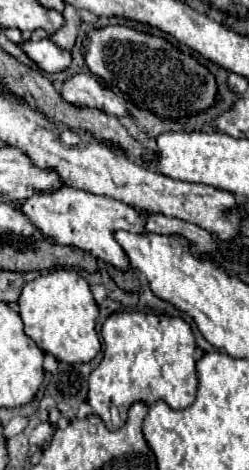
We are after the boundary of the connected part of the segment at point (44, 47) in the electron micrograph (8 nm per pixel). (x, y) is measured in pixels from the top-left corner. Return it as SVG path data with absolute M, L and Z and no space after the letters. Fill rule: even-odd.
M50 37L42 41L28 41L22 45L26 55L46 73L66 71L72 63L72 55L66 49L60 49Z

